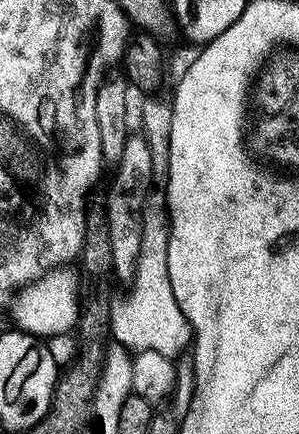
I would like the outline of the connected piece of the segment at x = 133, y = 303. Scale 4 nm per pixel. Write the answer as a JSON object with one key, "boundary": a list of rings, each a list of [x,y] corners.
{"boundary":[[[142,235],[142,247],[136,264],[136,274],[127,286],[128,294],[121,301],[113,300],[109,311],[111,340],[122,344],[129,351],[158,351],[158,355],[166,355],[173,359],[179,358],[180,352],[193,344],[192,324],[186,319],[182,307],[178,307],[178,299],[174,299],[174,287],[170,283],[168,270],[168,235]]]}

